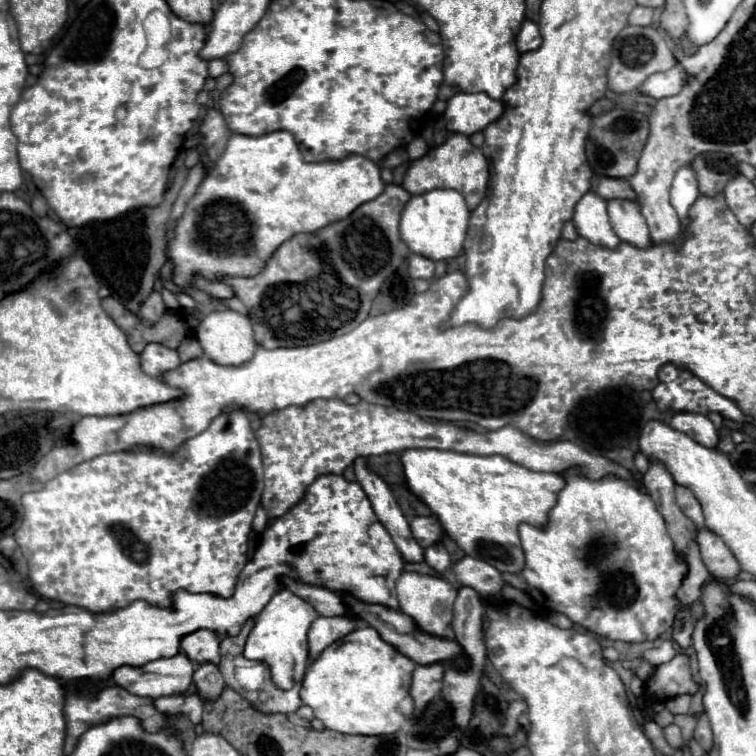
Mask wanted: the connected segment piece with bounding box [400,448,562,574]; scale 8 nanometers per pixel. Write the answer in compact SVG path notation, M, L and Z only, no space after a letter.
M412 448L404 450L400 458L410 490L426 502L444 530L448 530L448 536L468 556L482 558L500 572L522 572L526 560L518 542L518 526L522 522L534 522L534 526L546 522L550 506L554 506L554 498L562 490L558 474L534 472L502 456L476 456L450 450Z

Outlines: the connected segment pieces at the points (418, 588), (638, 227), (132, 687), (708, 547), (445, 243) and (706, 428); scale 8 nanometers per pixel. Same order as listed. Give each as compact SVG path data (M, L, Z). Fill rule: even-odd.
M404 572L396 580L396 590L398 590L398 602L400 610L404 614L410 614L414 622L418 622L420 630L426 630L426 634L434 634L438 638L450 638L454 640L454 630L452 630L452 606L456 600L456 588L450 586L448 582L436 578L436 576L424 576L416 572Z
M610 200L608 202L608 216L616 236L632 246L646 248L652 246L650 232L646 220L642 218L640 206L630 200Z
M180 652L172 658L154 660L142 668L122 666L114 672L112 680L134 696L160 698L184 694L192 684L192 676L194 676L194 662L190 662L186 654Z
M704 528L698 530L698 544L702 560L714 578L726 580L726 578L736 578L740 574L738 560L734 558L730 548L722 542L722 538L718 538L714 532Z
M430 190L420 196L412 196L400 218L400 236L414 254L422 254L430 260L450 260L462 252L462 242L468 230L470 210L462 194L456 190Z
M692 412L674 414L670 426L674 430L690 436L692 440L696 440L698 444L702 444L706 448L716 448L720 442L720 436L718 436L714 424L704 414L692 414Z

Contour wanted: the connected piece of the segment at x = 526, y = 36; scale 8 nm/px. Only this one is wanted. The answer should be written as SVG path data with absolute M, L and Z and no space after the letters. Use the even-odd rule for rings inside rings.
M524 20L522 30L516 36L516 48L518 48L518 52L524 54L526 50L536 50L540 44L542 44L542 36L540 36L538 26L534 22L530 22L530 20Z

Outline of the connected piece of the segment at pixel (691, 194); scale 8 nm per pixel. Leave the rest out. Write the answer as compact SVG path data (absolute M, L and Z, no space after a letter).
M686 164L676 172L672 192L670 192L670 202L672 202L674 210L678 212L678 216L686 218L690 206L698 198L700 198L700 190L698 190L698 180L696 180L694 168L692 168L692 164Z

